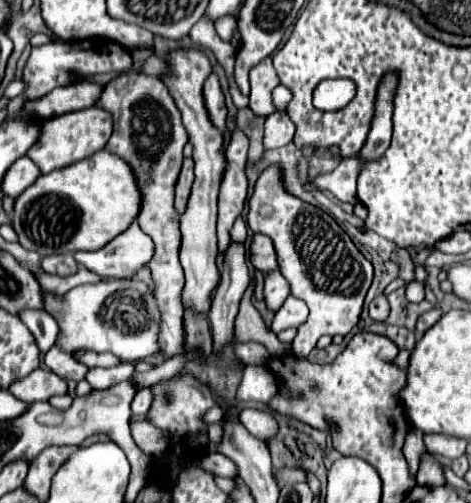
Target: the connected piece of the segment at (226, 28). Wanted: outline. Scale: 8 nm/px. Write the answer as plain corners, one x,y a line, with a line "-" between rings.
228,18
226,22
220,22
218,24
218,36
226,42
230,42
234,38
234,32
236,32
236,20
234,18

